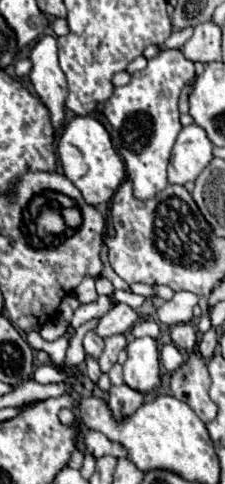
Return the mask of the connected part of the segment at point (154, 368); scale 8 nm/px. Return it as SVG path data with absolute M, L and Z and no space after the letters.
M150 336L128 342L128 360L124 362L124 382L144 394L160 386L160 356L156 340Z

